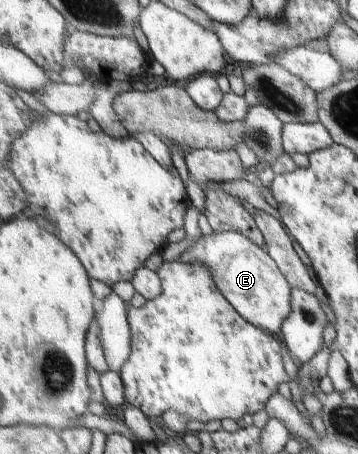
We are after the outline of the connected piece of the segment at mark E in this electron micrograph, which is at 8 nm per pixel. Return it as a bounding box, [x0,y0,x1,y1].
[183,232,292,336]

